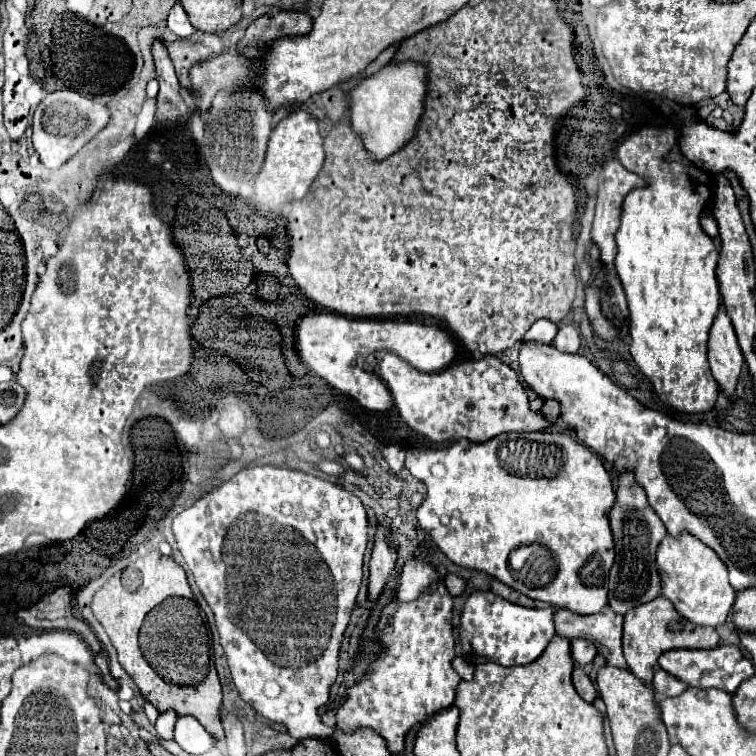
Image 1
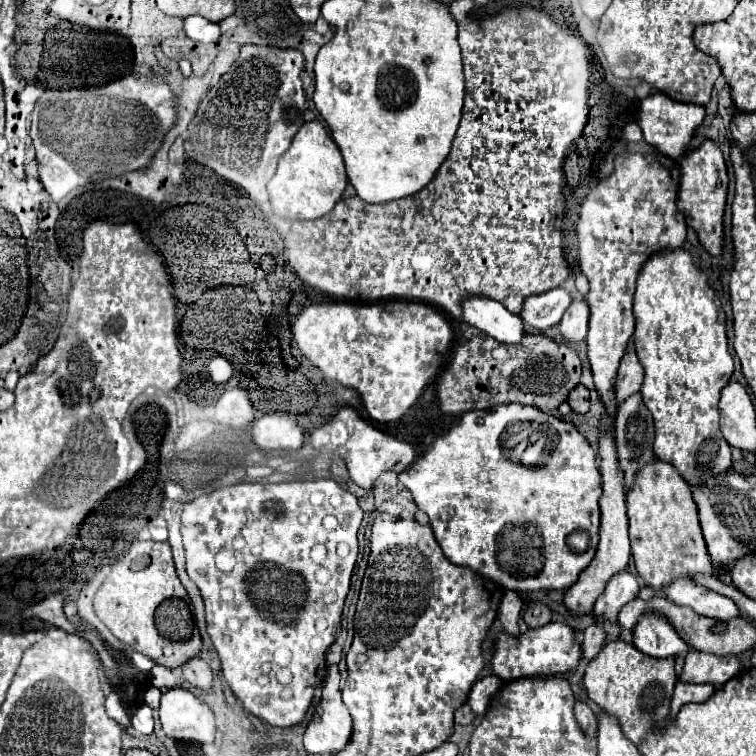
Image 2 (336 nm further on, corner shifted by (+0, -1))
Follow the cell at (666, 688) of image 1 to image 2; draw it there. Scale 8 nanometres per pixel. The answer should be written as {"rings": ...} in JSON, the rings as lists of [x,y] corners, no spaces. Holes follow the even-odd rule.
{"rings":[[[692,650],[686,656],[686,664],[680,680],[692,684],[710,682],[714,686],[722,686],[730,678],[734,678],[740,670],[742,670],[742,662],[738,660],[738,656],[712,656]]]}

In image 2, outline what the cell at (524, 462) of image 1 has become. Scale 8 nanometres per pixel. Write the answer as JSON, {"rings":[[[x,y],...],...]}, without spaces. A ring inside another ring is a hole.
{"rings":[[[510,402],[510,404],[498,404],[490,410],[464,412],[456,426],[452,426],[444,436],[440,436],[424,454],[420,455],[416,462],[412,462],[412,466],[408,466],[408,470],[398,474],[398,480],[412,492],[418,508],[422,512],[426,512],[426,516],[430,518],[434,536],[436,536],[440,548],[444,550],[444,556],[456,566],[466,566],[470,570],[476,570],[476,574],[480,574],[492,582],[498,582],[502,588],[508,588],[514,592],[566,590],[578,580],[580,572],[588,566],[588,562],[592,562],[592,558],[596,554],[598,528],[600,528],[598,500],[602,494],[596,454],[572,422],[554,418],[542,410],[536,410],[534,406],[520,406],[516,402]]]}

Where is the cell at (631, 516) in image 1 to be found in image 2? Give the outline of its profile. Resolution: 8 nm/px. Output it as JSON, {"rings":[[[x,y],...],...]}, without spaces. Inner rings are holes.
{"rings":[[[640,392],[632,394],[618,406],[614,434],[616,434],[618,462],[620,468],[624,470],[624,486],[628,490],[634,482],[634,472],[650,464],[654,458],[652,452],[654,424],[646,404],[642,402]]]}

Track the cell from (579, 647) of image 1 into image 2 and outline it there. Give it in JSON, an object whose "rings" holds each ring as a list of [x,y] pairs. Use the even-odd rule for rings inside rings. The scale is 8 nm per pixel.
{"rings":[[[590,624],[584,634],[582,634],[582,650],[584,650],[584,658],[592,660],[604,646],[606,640],[606,632],[600,624]]]}

